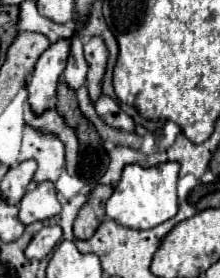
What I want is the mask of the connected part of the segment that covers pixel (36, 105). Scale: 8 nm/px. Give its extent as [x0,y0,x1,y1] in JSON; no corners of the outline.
[27,39,69,115]

